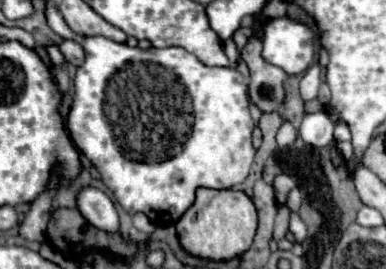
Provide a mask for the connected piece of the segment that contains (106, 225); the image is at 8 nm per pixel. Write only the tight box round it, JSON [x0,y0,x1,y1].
[76,185,120,233]

